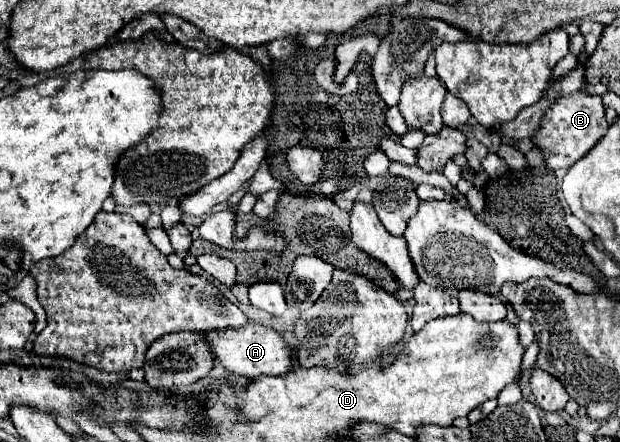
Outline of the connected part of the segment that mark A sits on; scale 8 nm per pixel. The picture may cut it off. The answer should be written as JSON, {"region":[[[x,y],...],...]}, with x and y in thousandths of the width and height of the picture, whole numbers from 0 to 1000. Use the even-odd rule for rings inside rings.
{"region":[[[395,735],[385,744],[350,744],[334,753],[334,771],[340,776],[340,790],[350,808],[350,817],[398,857],[408,857],[415,848],[456,848],[473,835],[473,803],[479,794],[456,767],[456,758],[447,744],[427,740],[427,735]]]}

